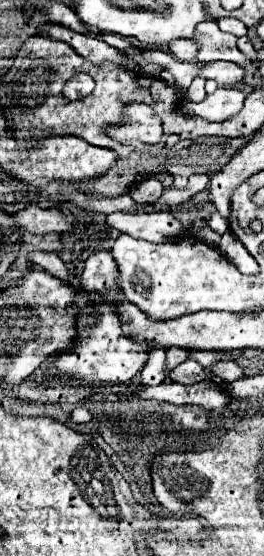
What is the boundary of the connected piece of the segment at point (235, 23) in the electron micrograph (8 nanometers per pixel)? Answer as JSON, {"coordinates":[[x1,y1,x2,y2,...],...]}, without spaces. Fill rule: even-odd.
{"coordinates":[[221,18,217,24,219,24,219,28,223,32,231,32,235,36,245,36,247,34,247,28,239,20,235,20,235,18]]}

